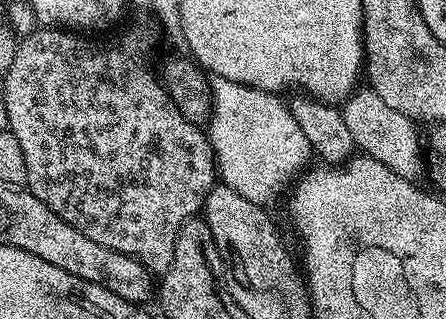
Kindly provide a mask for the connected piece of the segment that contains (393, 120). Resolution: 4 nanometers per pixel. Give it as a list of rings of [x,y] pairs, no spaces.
[[[355,90],[351,96],[341,101],[340,111],[344,123],[352,133],[355,145],[365,155],[376,158],[396,174],[406,180],[417,181],[424,172],[424,140],[418,137],[419,125],[410,120],[400,110],[392,110],[380,94],[369,90]]]

